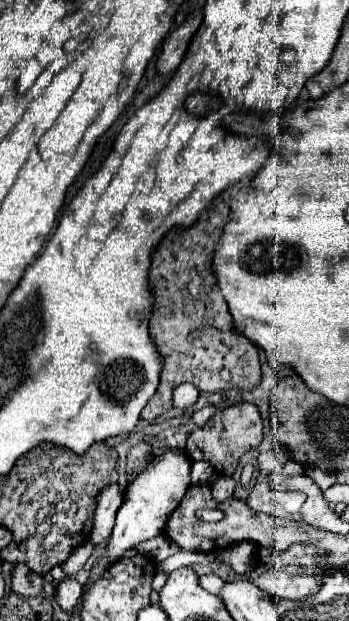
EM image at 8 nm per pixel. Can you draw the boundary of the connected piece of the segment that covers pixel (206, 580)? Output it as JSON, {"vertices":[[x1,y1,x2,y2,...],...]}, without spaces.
{"vertices":[[202,575,199,577,200,585,204,589,209,590,212,593,215,593,221,590,225,582,218,576,215,575]]}

